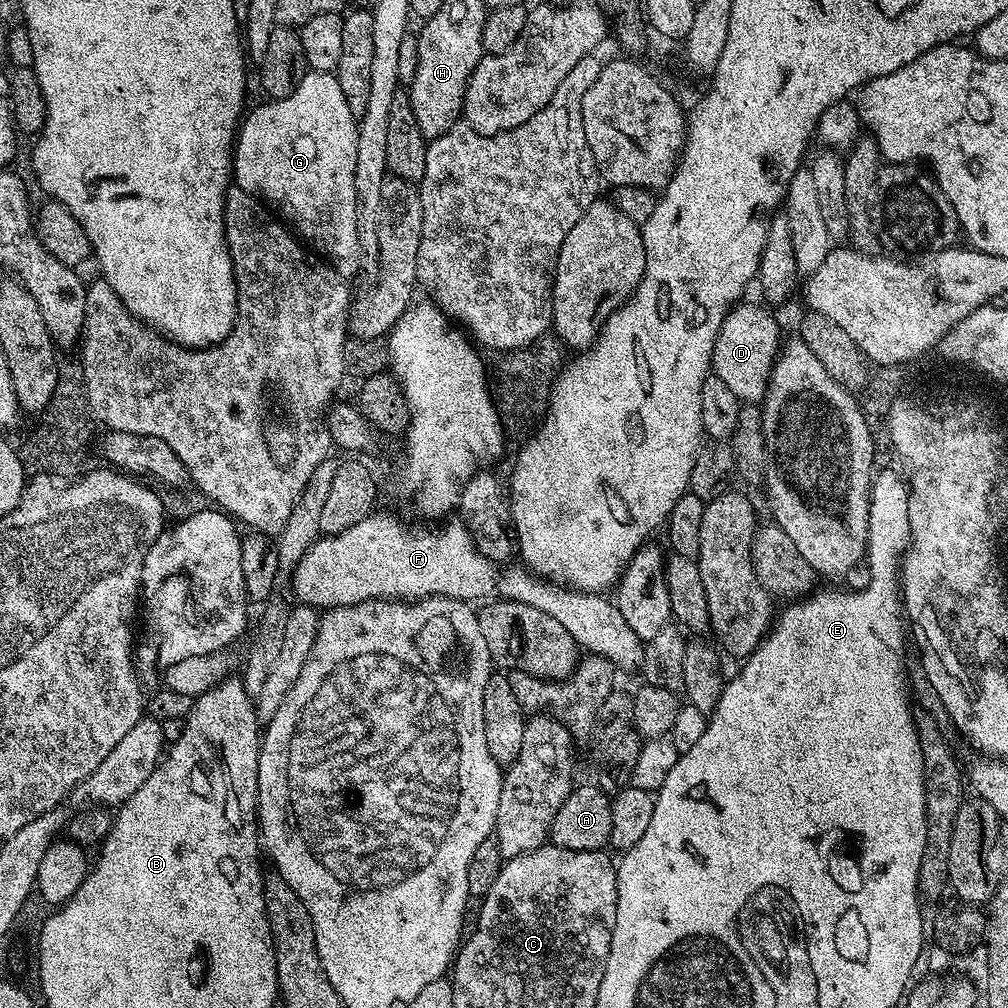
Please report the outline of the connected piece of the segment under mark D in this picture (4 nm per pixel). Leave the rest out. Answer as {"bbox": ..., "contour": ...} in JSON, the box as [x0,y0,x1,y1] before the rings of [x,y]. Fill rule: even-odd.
{"bbox":[712,302,782,406],"contour":[[[741,302],[728,311],[728,317],[716,335],[712,355],[712,372],[748,406],[756,406],[763,401],[772,367],[776,365],[782,347],[779,322],[767,312],[769,309],[763,303],[760,304]]]}

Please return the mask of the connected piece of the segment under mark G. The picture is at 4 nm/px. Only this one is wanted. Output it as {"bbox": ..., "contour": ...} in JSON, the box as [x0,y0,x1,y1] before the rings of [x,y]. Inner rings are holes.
{"bbox":[232,70,362,278],"contour":[[[309,70],[302,82],[298,82],[298,90],[294,90],[294,94],[281,100],[269,99],[264,103],[268,104],[258,105],[253,112],[251,109],[243,117],[238,129],[232,158],[235,187],[271,206],[285,221],[292,220],[291,227],[336,269],[339,276],[352,278],[356,264],[358,268],[362,260],[358,246],[354,190],[354,158],[358,158],[358,118],[350,110],[350,106],[346,106],[338,78],[331,72]]]}

